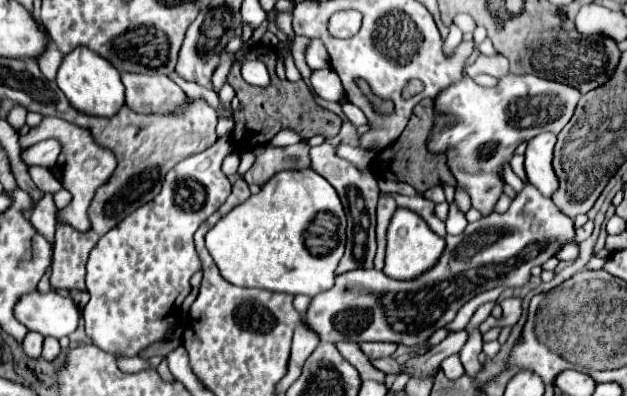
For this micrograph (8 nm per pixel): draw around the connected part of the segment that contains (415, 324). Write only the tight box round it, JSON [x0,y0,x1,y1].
[303,184,575,346]

